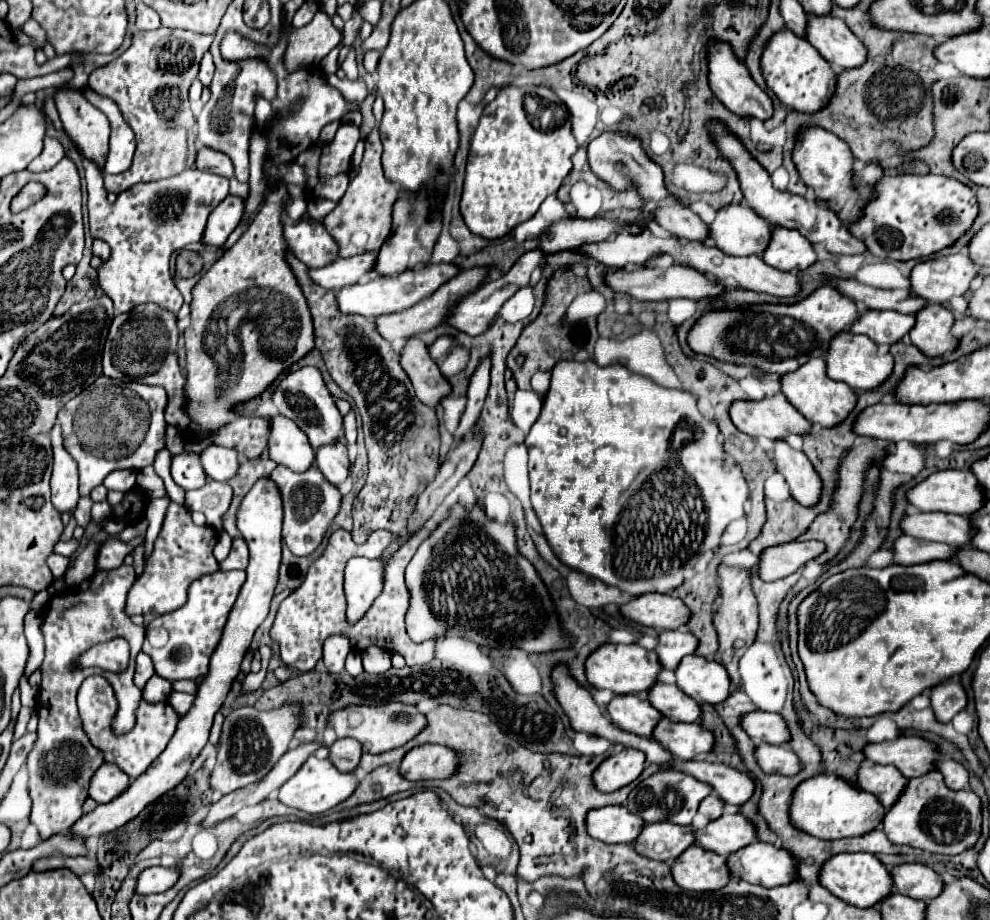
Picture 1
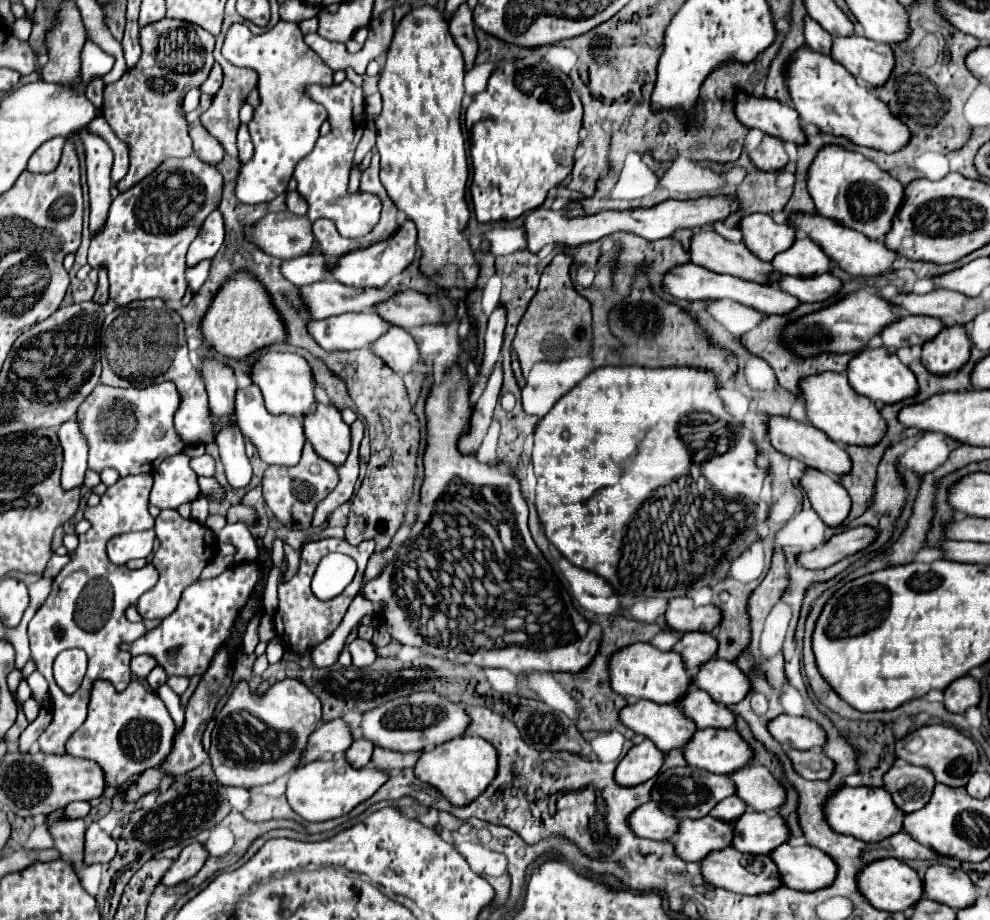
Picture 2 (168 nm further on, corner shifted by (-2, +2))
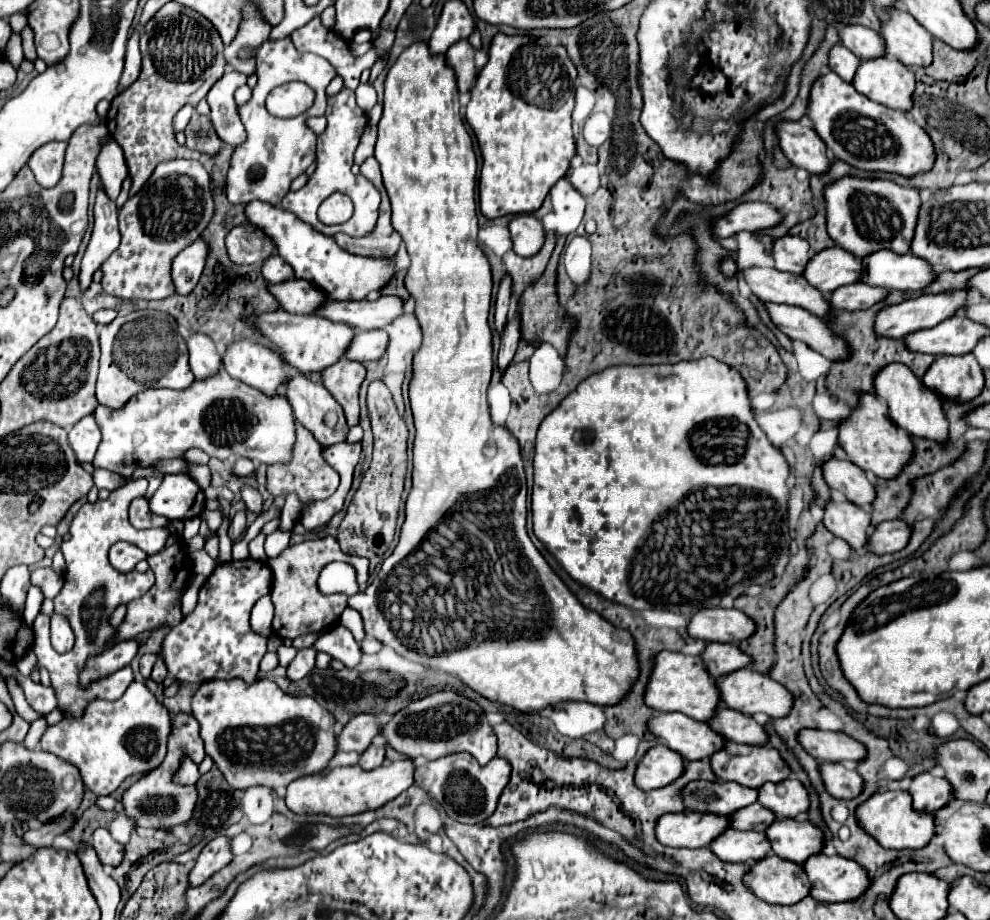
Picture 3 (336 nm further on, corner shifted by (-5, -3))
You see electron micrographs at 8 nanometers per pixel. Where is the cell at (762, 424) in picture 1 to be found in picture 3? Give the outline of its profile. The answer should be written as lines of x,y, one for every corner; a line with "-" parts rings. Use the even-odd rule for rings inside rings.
833,456
823,462
821,470
823,470
823,478
829,484
829,488
841,490
853,504
867,506
875,498
871,480
853,462

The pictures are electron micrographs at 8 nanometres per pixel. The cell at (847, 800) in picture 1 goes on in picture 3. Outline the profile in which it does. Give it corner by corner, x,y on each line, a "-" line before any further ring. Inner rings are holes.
905,790
875,792
869,800
857,806
855,816
859,826
885,848
923,848
933,836
933,818
925,812
915,812
911,806
911,796

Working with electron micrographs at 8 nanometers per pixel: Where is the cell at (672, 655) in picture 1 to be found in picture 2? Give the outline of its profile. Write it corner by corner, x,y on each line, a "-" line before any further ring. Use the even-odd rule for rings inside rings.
700,631
686,633
674,647
674,651
684,657
686,669
692,675
696,675
698,667
704,665
704,661
716,657
716,649
718,649
716,637
710,633
700,633

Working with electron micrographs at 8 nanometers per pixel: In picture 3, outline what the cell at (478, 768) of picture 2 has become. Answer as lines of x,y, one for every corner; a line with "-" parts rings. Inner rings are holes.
459,752
417,766
415,784
427,790
431,798
443,806
449,818
463,824
477,824
493,814
497,806
497,798
509,782
509,774
511,774
511,766
503,758
493,758
485,766
479,766
479,762
469,752

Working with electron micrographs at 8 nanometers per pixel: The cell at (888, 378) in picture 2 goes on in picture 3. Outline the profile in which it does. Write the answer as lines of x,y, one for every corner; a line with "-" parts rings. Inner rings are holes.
887,364
873,376
873,388
889,404
889,416
899,426
913,436
923,436
929,440
947,440
947,418
941,408
941,400
933,390
929,390
905,364

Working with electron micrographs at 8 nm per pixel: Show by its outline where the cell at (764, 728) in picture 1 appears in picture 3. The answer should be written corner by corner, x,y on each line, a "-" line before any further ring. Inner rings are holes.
803,728
797,732
797,742
817,762
841,762
841,760
857,762
865,758
863,744
859,744
857,740
849,738
843,732

